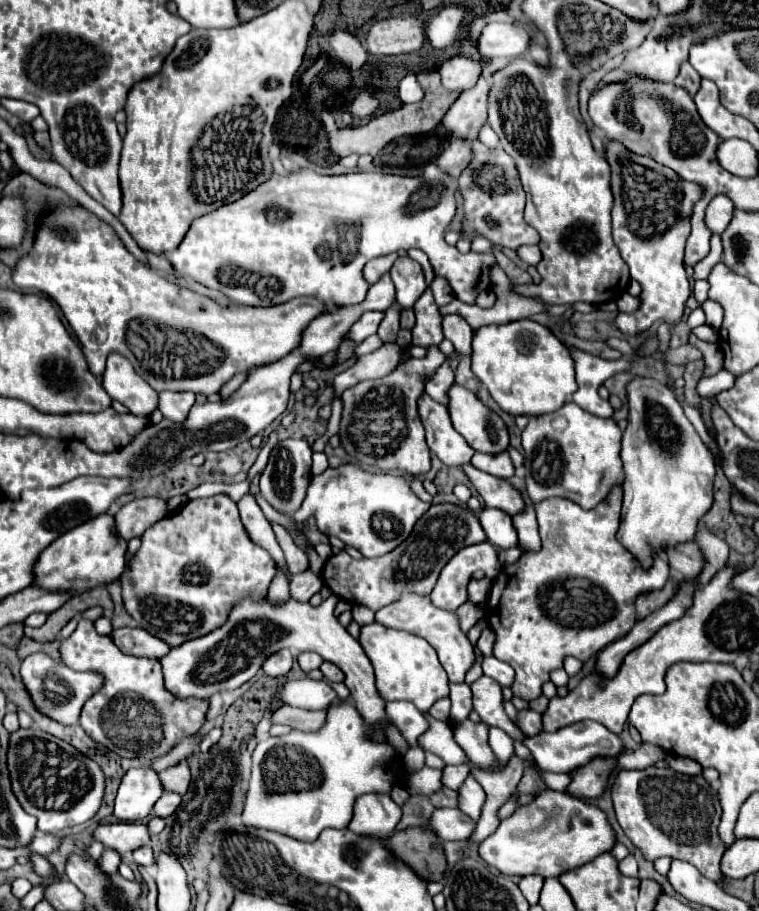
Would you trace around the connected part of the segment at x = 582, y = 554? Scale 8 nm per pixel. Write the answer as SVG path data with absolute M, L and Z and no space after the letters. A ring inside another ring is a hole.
M614 487L612 493L608 495L608 499L602 501L602 503L600 503L598 507L594 507L592 511L584 511L580 505L576 505L576 503L572 503L572 501L568 501L568 499L560 499L560 497L544 499L544 501L536 503L534 509L536 509L538 525L540 525L542 549L540 549L540 551L522 551L522 555L520 555L520 559L518 559L516 563L504 565L504 567L500 569L498 577L492 581L490 599L486 601L486 607L488 607L488 609L486 609L486 619L488 619L488 625L490 625L490 627L494 629L494 633L496 633L496 641L494 641L494 651L492 651L492 653L494 653L494 657L498 657L500 661L504 661L504 663L508 663L508 665L514 667L516 679L514 679L514 683L512 683L510 689L514 691L516 697L526 699L526 701L532 701L532 699L540 697L542 685L550 679L550 671L560 669L562 663L564 663L564 657L572 655L572 657L576 657L576 659L580 659L580 661L588 661L592 655L596 655L598 651L602 651L608 643L612 643L614 639L626 635L626 633L634 627L634 623L636 623L636 617L634 617L634 613L636 613L634 601L636 601L636 597L638 597L640 593L646 593L646 591L652 591L652 589L662 589L662 585L664 585L664 583L668 581L668 577L670 577L670 567L668 567L668 563L666 563L662 557L658 557L650 569L642 569L642 565L638 563L638 559L632 557L632 553L618 543L616 531L618 531L618 525L620 525L620 509L622 509L622 489L620 489L620 487L618 487L618 489ZM578 577L588 579L590 583L562 583L562 581L566 581L566 579L578 579Z

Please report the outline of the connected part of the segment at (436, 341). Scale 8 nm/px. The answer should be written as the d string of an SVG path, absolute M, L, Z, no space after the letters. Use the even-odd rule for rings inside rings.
M426 289L422 297L416 301L414 311L416 311L416 327L412 329L412 345L420 347L440 345L444 341L442 315L430 289Z

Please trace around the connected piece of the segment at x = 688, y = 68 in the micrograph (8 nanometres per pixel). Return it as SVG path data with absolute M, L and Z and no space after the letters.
M684 61L674 85L686 89L690 93L690 97L694 97L694 93L698 93L698 89L700 89L700 81L702 81L702 77L698 75L698 71L694 71L694 67L688 61Z

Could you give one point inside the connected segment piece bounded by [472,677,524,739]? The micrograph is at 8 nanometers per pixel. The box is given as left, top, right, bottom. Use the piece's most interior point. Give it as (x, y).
(488, 700)

